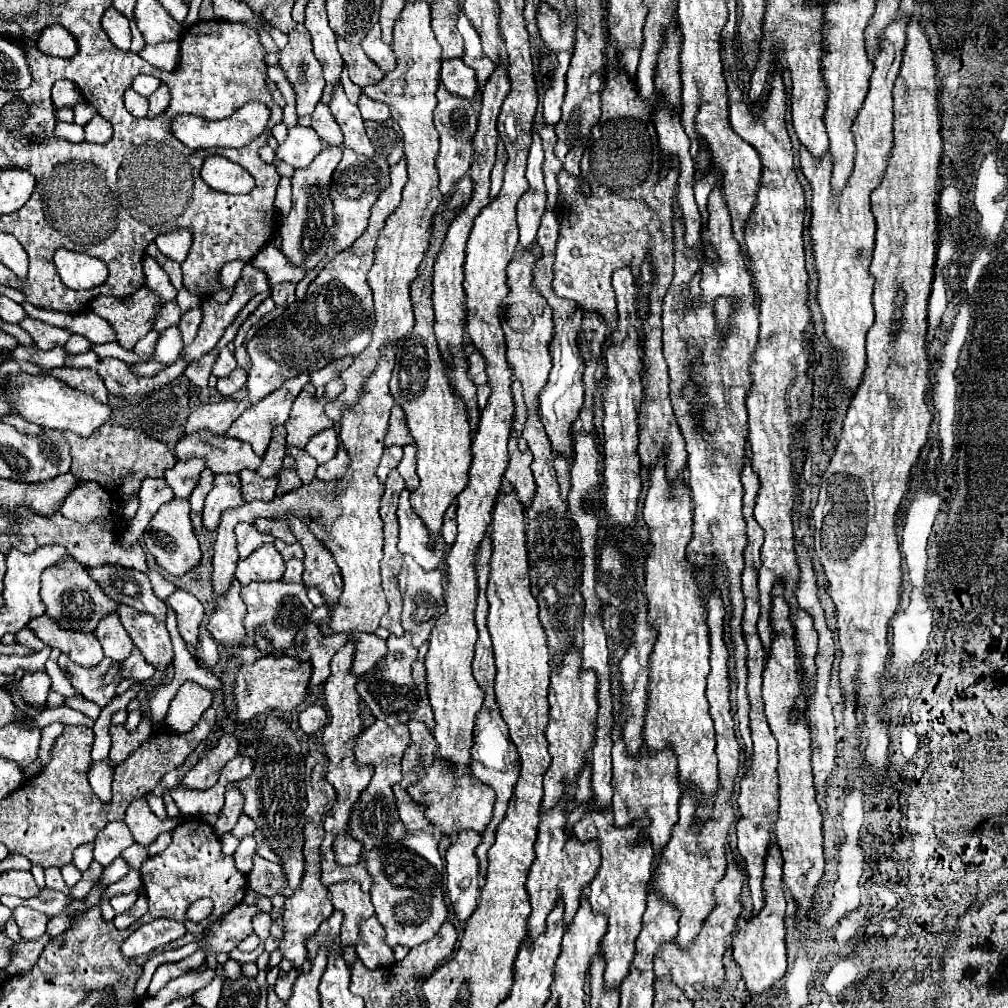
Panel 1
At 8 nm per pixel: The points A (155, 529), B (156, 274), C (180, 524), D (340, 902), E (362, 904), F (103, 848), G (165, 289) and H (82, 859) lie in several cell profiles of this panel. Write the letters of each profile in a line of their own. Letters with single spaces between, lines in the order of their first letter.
A C
B G
D E
F
H

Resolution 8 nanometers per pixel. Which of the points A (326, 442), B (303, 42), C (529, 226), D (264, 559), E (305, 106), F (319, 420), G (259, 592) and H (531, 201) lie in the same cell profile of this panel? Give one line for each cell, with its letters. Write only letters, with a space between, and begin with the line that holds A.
A
B E
C H
D
F
G

